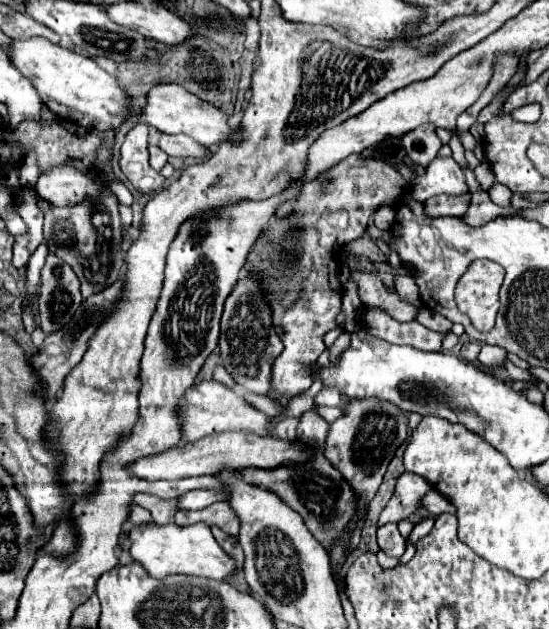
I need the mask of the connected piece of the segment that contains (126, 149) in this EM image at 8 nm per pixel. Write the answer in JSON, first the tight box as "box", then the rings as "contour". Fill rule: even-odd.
{"box":[121,123,165,193],"contour":[[[137,123],[121,145],[121,171],[139,193],[153,193],[163,187],[165,179],[147,161],[147,125]]]}

